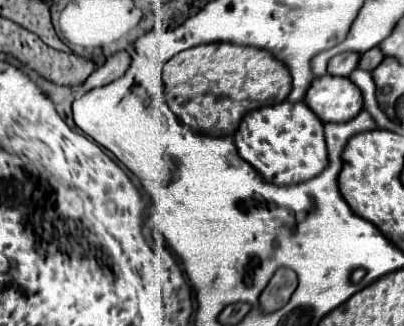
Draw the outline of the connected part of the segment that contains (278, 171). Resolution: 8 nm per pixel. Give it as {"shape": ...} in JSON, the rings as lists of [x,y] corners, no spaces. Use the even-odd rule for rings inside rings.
{"shape":[[[282,101],[278,105],[254,109],[242,119],[238,131],[234,133],[234,143],[238,147],[238,155],[248,161],[268,183],[276,185],[308,181],[322,173],[328,165],[322,121],[302,101]]]}

